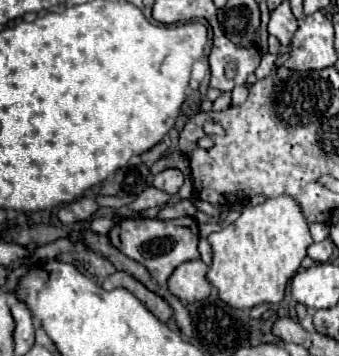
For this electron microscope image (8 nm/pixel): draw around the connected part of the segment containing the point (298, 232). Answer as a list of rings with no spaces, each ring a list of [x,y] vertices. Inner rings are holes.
[[[289,196],[269,198],[259,206],[245,208],[241,212],[241,216],[237,218],[237,222],[223,226],[219,232],[213,232],[207,240],[213,246],[213,262],[209,266],[207,280],[213,288],[217,288],[219,298],[235,310],[255,308],[259,304],[277,306],[285,296],[287,282],[297,274],[301,260],[307,254],[307,248],[313,244],[311,234],[309,234],[309,224],[307,224],[299,204]]]

